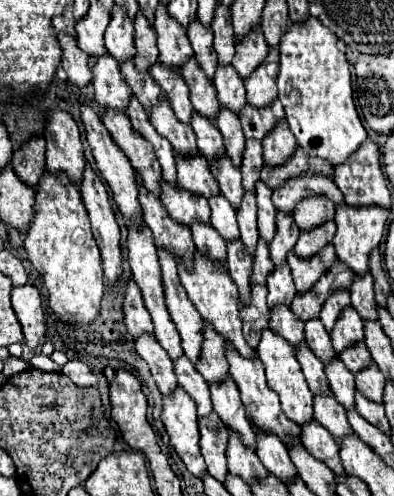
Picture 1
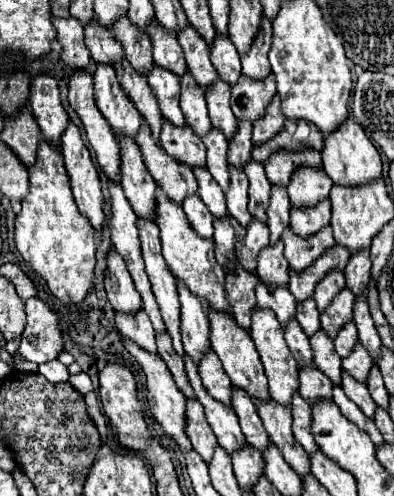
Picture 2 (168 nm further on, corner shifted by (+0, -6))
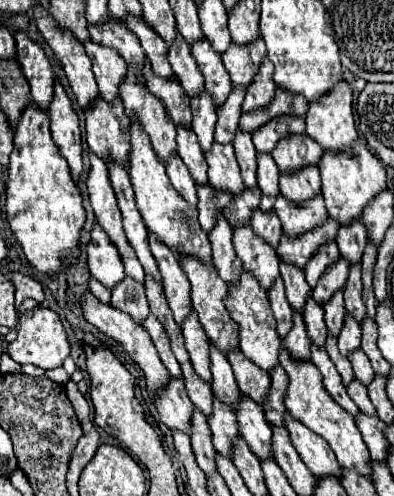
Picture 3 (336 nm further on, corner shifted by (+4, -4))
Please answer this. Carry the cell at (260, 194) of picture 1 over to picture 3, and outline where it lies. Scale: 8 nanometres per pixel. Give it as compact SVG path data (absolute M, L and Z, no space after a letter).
M237 131L233 147L235 147L239 167L241 167L245 189L255 189L257 187L257 151L251 141L251 135Z

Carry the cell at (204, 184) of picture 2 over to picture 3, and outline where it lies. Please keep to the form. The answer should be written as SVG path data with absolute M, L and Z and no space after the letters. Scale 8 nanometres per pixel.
M185 127L177 129L177 145L179 145L179 157L187 165L193 181L197 185L207 185L207 161L203 157L203 151L197 143L197 137L193 131L187 131Z

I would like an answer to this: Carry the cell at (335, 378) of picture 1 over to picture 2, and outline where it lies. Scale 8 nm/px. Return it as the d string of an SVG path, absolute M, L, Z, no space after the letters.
M321 329L315 335L309 337L311 349L313 349L313 361L315 365L333 381L339 383L341 379L341 357L335 355L333 341L327 337L327 333Z

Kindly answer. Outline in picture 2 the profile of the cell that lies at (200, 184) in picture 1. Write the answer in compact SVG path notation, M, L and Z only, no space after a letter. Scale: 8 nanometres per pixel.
M163 119L161 125L161 137L159 141L163 143L165 151L169 151L171 157L179 159L181 163L187 163L189 167L205 167L205 147L201 137L185 123L185 127L175 127L169 125L167 119Z

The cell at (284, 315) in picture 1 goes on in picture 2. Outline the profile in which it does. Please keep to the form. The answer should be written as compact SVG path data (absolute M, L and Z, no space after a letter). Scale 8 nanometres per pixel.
M261 279L255 287L255 295L257 295L257 305L263 309L271 309L281 325L287 325L287 319L295 317L295 307L297 301L291 295L287 285L281 287L267 287Z

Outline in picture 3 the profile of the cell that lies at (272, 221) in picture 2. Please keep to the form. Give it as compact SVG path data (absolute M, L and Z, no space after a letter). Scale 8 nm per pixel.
M257 153L259 169L257 169L257 183L261 189L261 209L263 213L271 213L275 205L275 197L279 197L279 169L271 155Z

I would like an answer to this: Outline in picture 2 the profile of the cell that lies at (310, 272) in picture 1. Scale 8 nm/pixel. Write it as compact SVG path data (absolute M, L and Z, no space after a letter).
M325 227L323 231L317 231L309 237L301 237L291 229L285 229L281 239L285 243L285 257L295 271L303 271L303 267L309 267L327 247L335 243L331 227Z

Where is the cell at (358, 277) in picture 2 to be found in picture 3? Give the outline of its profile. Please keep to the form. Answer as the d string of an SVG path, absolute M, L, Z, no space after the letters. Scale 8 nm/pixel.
M355 221L347 227L341 227L335 241L339 245L341 257L345 261L349 261L349 265L361 263L363 249L367 245L367 231L365 231L365 225L361 221Z

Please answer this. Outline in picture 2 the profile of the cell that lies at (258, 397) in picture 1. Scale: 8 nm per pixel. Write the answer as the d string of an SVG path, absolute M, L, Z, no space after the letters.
M207 311L207 319L209 319L209 339L211 339L211 349L219 355L225 373L229 375L231 383L245 389L253 399L267 399L269 391L267 391L267 377L263 375L263 365L259 363L259 355L255 351L253 339L249 337L247 331L243 331L243 327L237 325L237 321L233 319L233 315L229 313L221 313L221 311Z

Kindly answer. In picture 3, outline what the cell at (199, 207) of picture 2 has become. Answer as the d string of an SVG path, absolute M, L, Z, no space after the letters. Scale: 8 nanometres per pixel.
M171 157L167 161L167 175L171 179L171 185L177 189L177 193L189 203L189 205L197 205L197 189L195 189L195 181L191 181L191 175L187 173L187 167L183 165L183 161L179 161L179 157Z

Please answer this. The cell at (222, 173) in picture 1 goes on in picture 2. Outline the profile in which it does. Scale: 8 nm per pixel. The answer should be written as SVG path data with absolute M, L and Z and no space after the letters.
M211 129L201 137L207 147L207 169L219 187L225 191L229 187L229 171L227 171L227 137L219 129Z

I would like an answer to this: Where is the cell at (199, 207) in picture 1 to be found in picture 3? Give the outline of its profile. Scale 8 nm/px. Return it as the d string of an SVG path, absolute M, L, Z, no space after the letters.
M129 69L125 81L119 87L125 113L131 121L137 121L139 127L149 135L155 155L165 163L167 157L177 155L175 149L175 125L165 113L165 107L155 99L147 87L135 83L135 71Z

